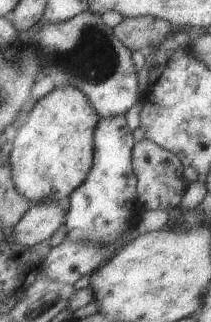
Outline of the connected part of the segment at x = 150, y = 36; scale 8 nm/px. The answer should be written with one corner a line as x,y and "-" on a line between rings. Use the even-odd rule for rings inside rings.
155,17
123,18
113,28
117,36
132,52
153,45
159,45
173,31
173,25
164,19

